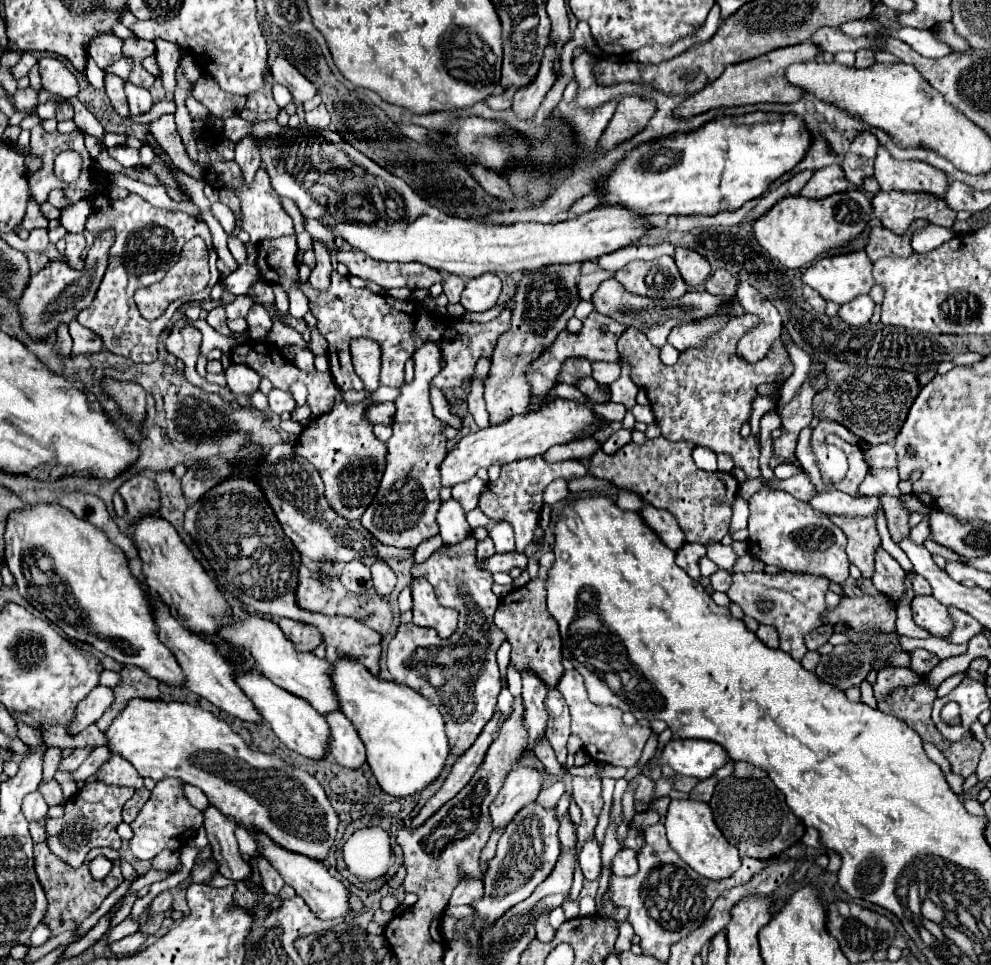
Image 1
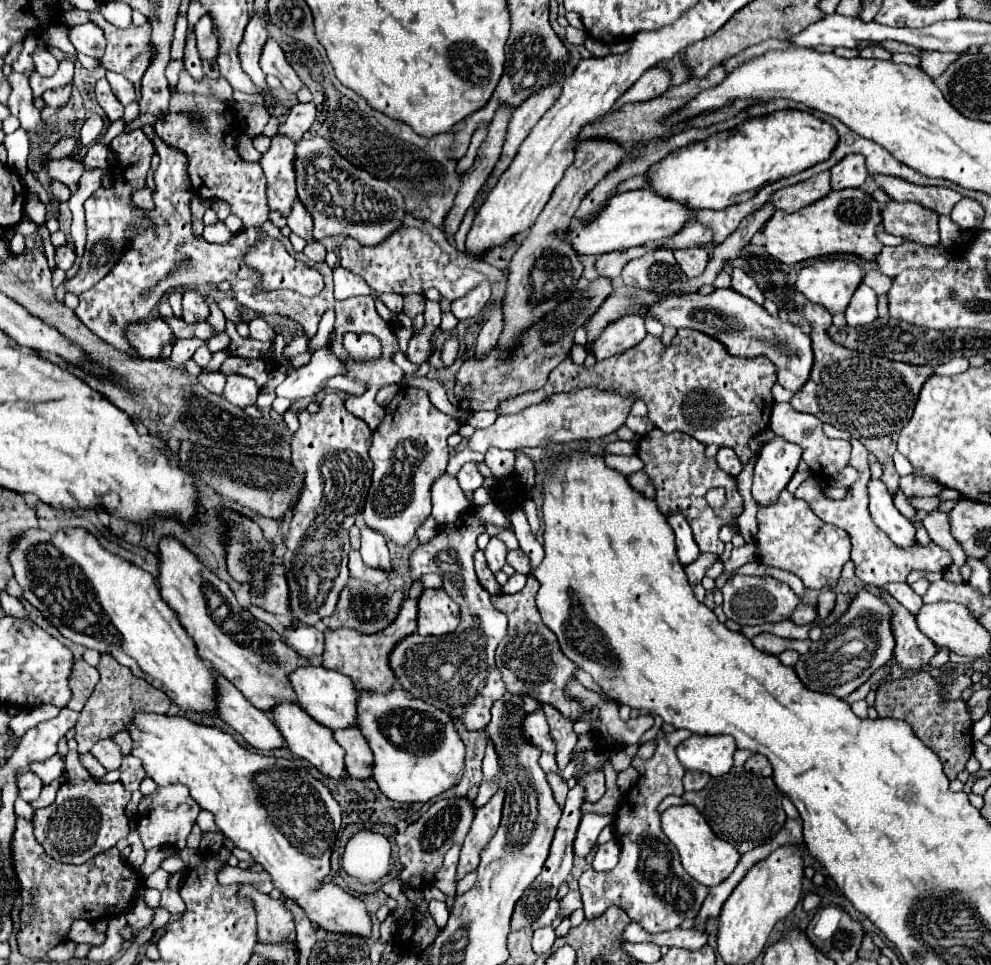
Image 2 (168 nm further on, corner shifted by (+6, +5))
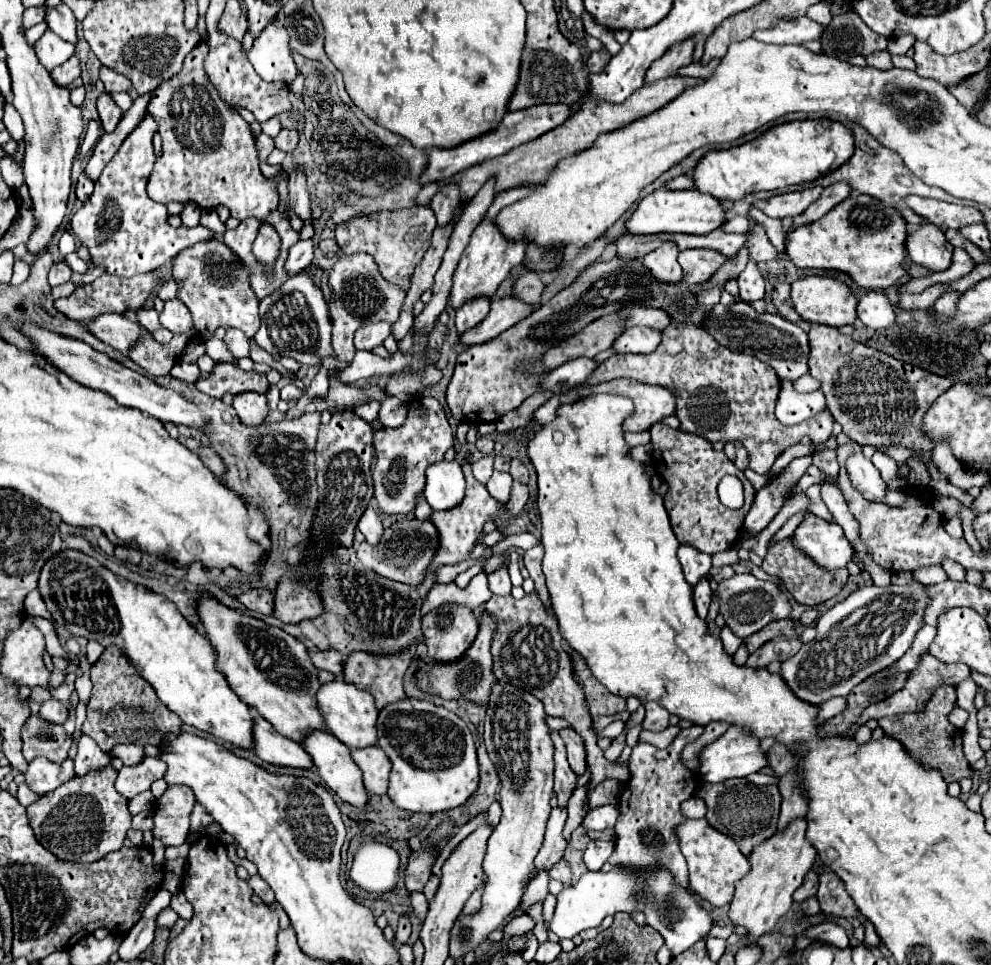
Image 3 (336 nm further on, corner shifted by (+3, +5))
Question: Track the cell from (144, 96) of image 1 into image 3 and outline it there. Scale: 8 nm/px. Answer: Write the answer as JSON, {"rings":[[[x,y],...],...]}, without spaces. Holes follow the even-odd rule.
{"rings":[[[101,67],[101,81],[105,83],[105,89],[109,93],[129,91],[129,87],[131,87],[131,81],[125,75],[119,75],[119,73],[115,73],[113,69],[107,69],[107,67]]]}

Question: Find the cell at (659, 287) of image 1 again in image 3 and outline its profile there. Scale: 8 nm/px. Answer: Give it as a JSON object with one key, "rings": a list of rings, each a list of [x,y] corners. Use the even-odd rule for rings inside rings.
{"rings":[[[663,243],[657,251],[651,251],[643,259],[643,267],[659,283],[679,283],[683,279],[681,265],[677,263],[677,247],[673,243]]]}

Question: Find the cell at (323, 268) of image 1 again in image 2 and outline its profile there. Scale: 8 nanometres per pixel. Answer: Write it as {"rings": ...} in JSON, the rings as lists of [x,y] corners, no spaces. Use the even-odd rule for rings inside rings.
{"rings":[[[294,199],[292,203],[292,211],[290,215],[286,217],[288,221],[288,227],[292,229],[292,233],[300,235],[302,239],[306,239],[310,243],[310,235],[312,235],[312,215],[306,211],[306,207],[302,205],[300,199]]]}

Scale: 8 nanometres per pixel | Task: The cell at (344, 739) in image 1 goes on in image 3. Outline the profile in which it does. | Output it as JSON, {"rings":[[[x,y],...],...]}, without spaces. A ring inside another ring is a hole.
{"rings":[[[369,745],[363,749],[351,751],[353,761],[363,771],[363,783],[369,795],[383,795],[387,793],[387,779],[391,771],[391,763],[387,755],[377,745]]]}

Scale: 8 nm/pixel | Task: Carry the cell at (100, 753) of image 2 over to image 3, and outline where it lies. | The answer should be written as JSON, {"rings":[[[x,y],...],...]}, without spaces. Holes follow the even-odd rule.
{"rings":[[[115,745],[111,749],[111,753],[115,757],[119,757],[123,761],[123,765],[133,765],[145,757],[143,747],[137,747],[137,745]]]}

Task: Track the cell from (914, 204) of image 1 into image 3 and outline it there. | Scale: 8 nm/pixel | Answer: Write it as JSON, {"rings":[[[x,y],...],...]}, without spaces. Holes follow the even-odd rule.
{"rings":[[[923,221],[915,231],[907,233],[905,251],[911,261],[933,271],[945,271],[951,265],[953,245],[937,225]]]}

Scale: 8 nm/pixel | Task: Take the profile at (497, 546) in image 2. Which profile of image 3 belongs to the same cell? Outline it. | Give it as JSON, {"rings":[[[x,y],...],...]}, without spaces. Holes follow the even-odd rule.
{"rings":[[[497,567],[493,573],[489,573],[489,589],[495,595],[509,595],[511,593],[511,579],[509,579],[505,567]]]}

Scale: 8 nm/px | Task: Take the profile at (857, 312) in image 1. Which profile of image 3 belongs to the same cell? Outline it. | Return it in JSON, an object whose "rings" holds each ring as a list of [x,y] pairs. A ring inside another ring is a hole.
{"rings":[[[867,291],[857,305],[857,317],[865,327],[885,329],[895,321],[895,309],[881,291]]]}

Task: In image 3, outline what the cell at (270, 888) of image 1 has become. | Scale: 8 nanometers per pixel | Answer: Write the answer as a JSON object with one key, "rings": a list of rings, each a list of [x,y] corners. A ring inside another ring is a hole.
{"rings":[[[253,875],[253,877],[249,877],[247,879],[247,885],[265,901],[265,903],[271,903],[271,901],[275,901],[275,895],[273,895],[273,891],[269,891],[269,885],[259,877],[259,875]]]}

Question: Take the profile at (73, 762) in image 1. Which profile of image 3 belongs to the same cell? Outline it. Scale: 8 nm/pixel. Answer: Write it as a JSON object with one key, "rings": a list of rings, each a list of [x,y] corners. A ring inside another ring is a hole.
{"rings":[[[107,647],[97,663],[93,663],[91,681],[93,693],[87,705],[83,735],[89,735],[103,751],[109,753],[111,747],[119,743],[161,747],[169,733],[181,731],[181,719],[157,699],[153,687],[149,687],[135,667],[129,665],[125,657],[121,657],[117,647]]]}

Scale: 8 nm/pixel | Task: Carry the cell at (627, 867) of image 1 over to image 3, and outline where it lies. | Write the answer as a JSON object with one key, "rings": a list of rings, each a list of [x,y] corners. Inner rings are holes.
{"rings":[[[591,841],[583,859],[585,859],[585,865],[589,871],[599,871],[603,867],[603,863],[611,857],[615,849],[615,843],[613,841]]]}

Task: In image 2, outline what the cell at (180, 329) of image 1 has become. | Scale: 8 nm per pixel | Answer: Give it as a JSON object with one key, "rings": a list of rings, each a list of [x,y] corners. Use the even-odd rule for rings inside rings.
{"rings":[[[148,319],[140,323],[130,323],[130,327],[126,329],[126,337],[138,357],[154,359],[158,357],[160,349],[172,341],[174,335],[162,319]]]}

